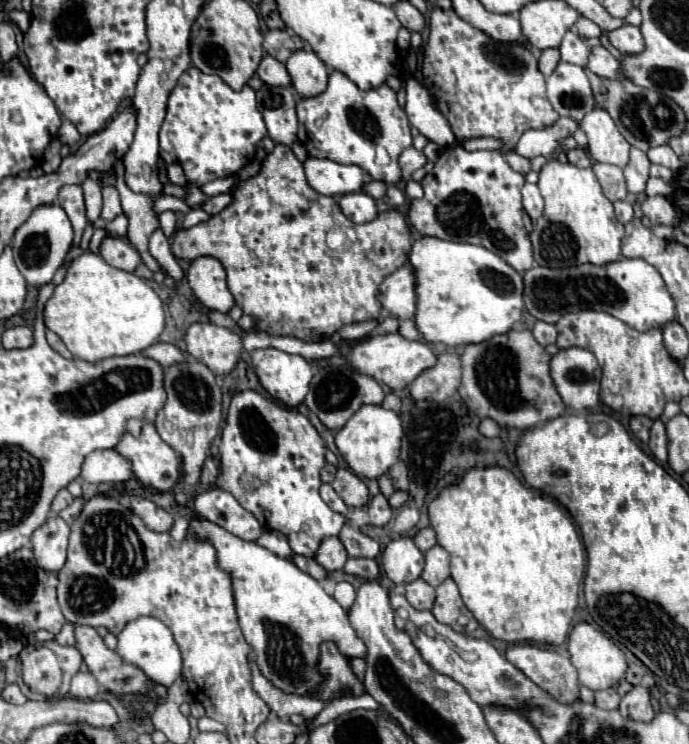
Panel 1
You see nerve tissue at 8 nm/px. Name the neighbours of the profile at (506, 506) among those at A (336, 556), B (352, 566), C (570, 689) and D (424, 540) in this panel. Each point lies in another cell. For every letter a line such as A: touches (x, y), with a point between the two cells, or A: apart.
A: apart
B: apart
C: touches (531, 642)
D: touches (435, 533)

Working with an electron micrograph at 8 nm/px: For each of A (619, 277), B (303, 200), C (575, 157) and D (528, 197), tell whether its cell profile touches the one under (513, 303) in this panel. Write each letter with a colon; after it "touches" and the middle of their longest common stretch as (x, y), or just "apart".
A: touches (522, 293)
B: touches (409, 250)
C: apart
D: apart

